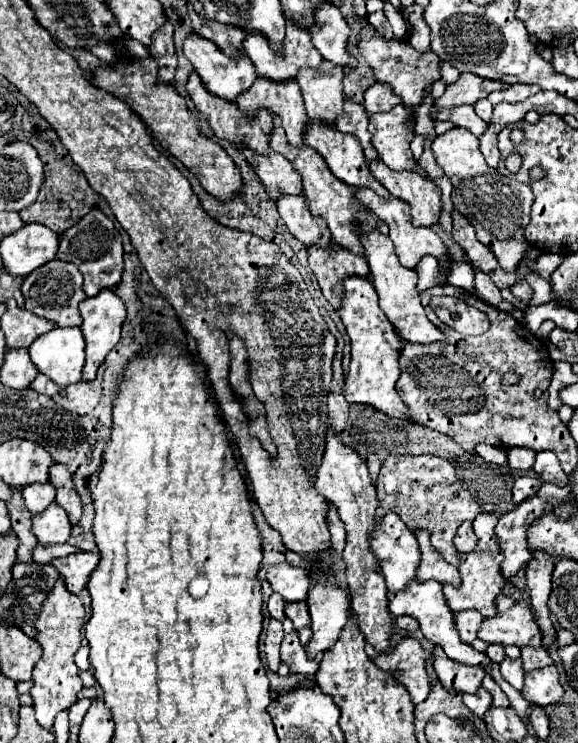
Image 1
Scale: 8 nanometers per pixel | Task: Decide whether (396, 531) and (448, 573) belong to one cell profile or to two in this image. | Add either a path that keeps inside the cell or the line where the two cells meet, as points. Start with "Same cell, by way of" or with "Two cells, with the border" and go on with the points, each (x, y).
Two cells, with the border (411, 529), (413, 536), (415, 536), (416, 541), (418, 542), (419, 550), (421, 553), (420, 564), (419, 568), (417, 568), (416, 577)

